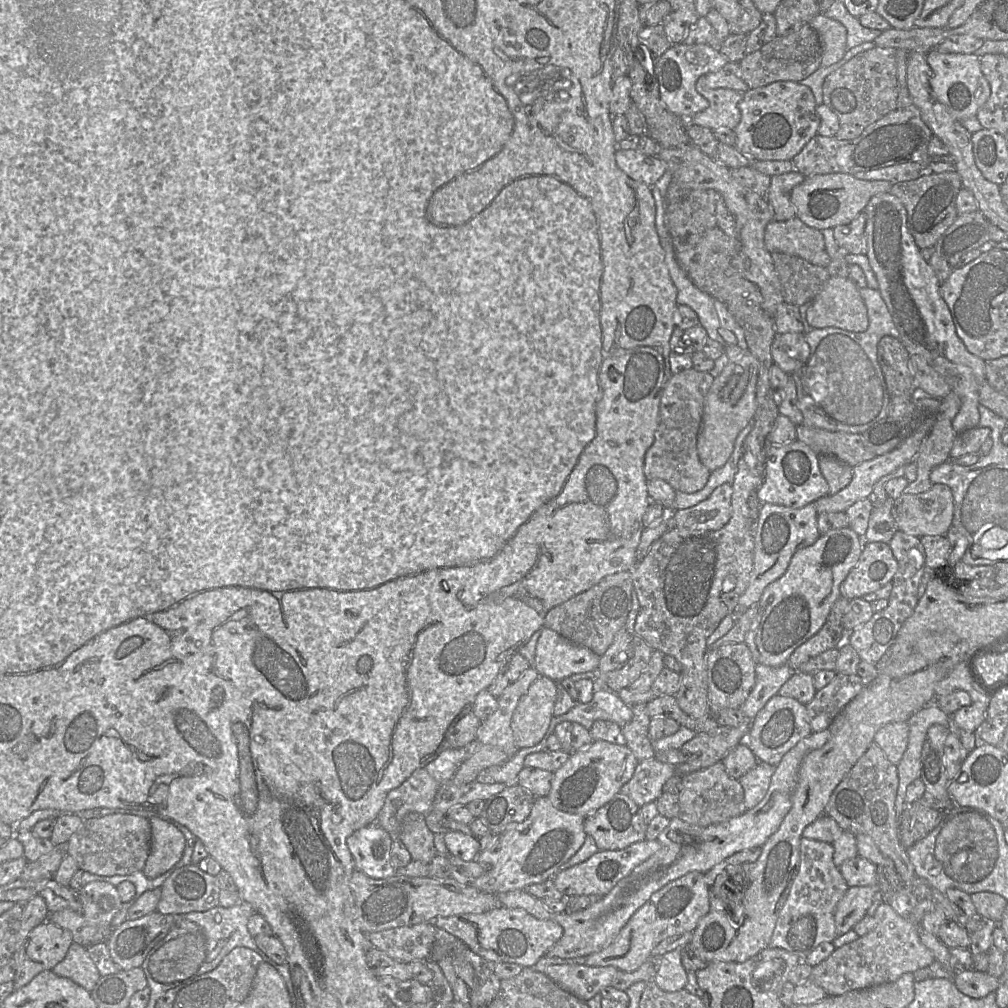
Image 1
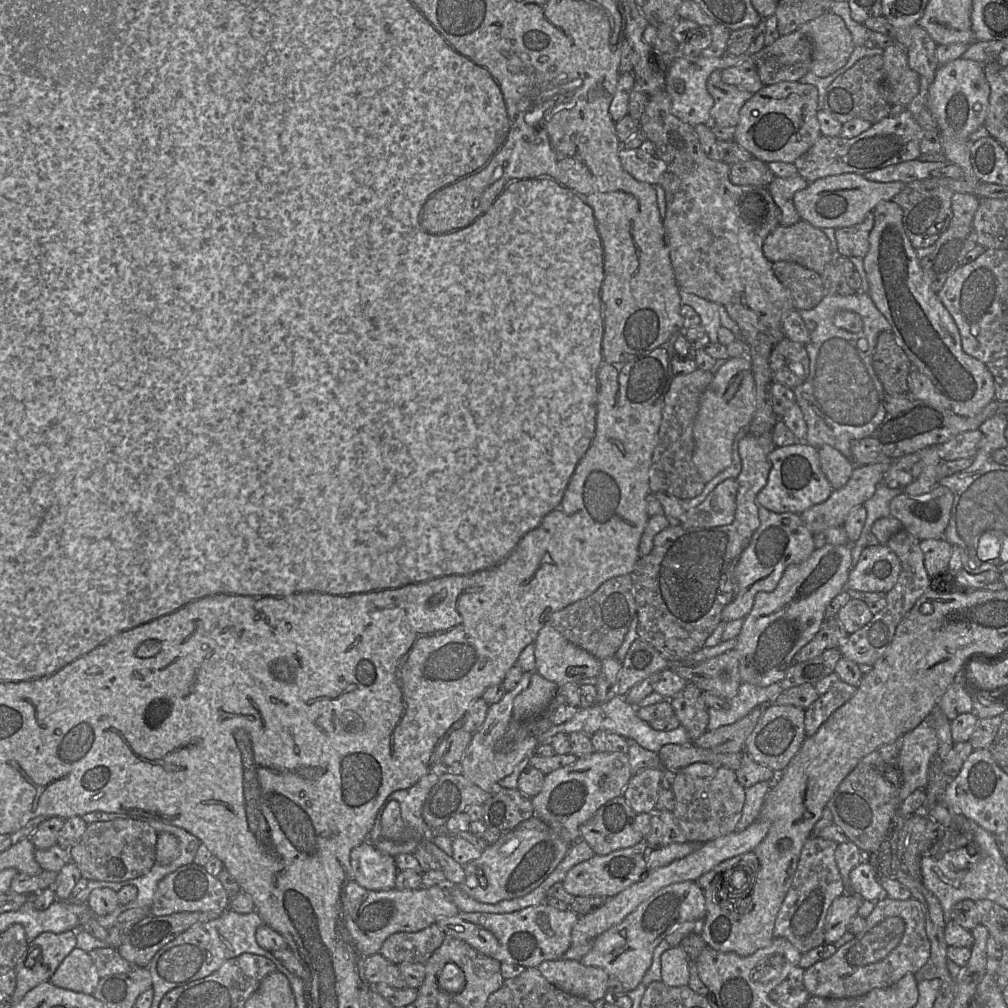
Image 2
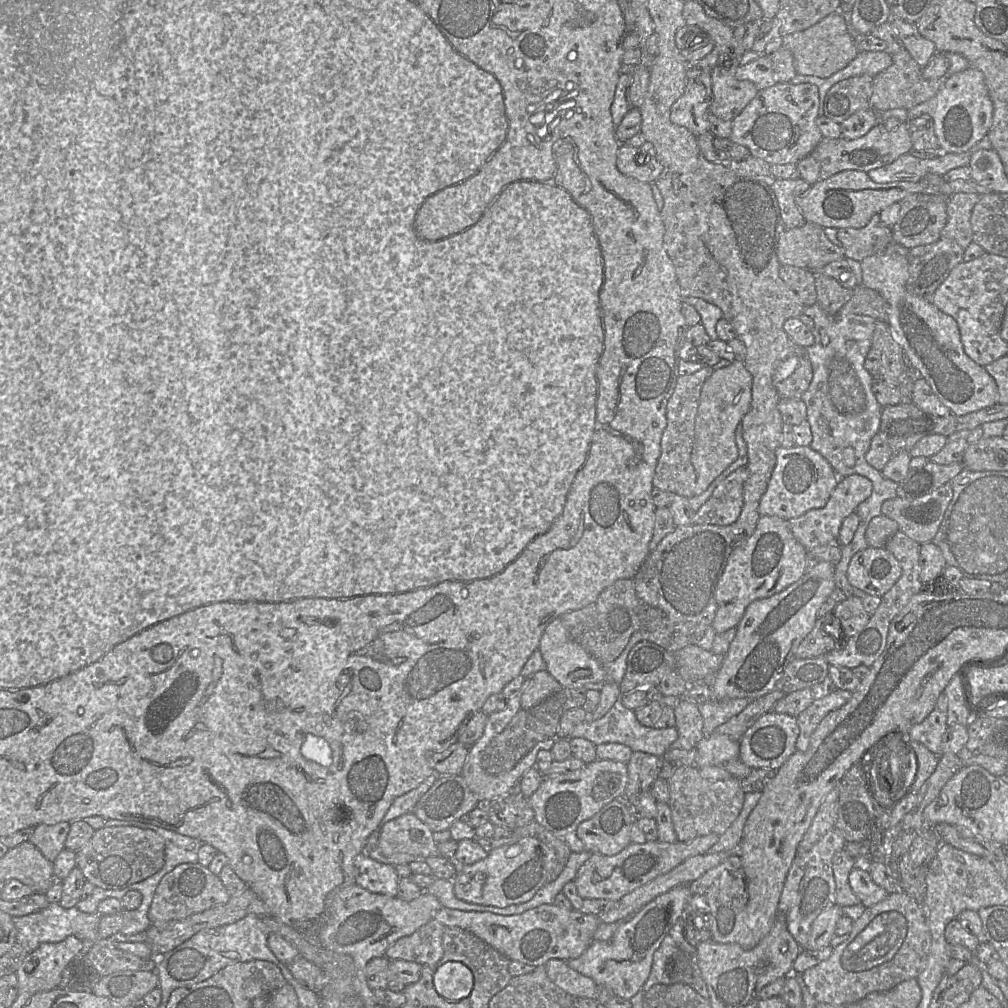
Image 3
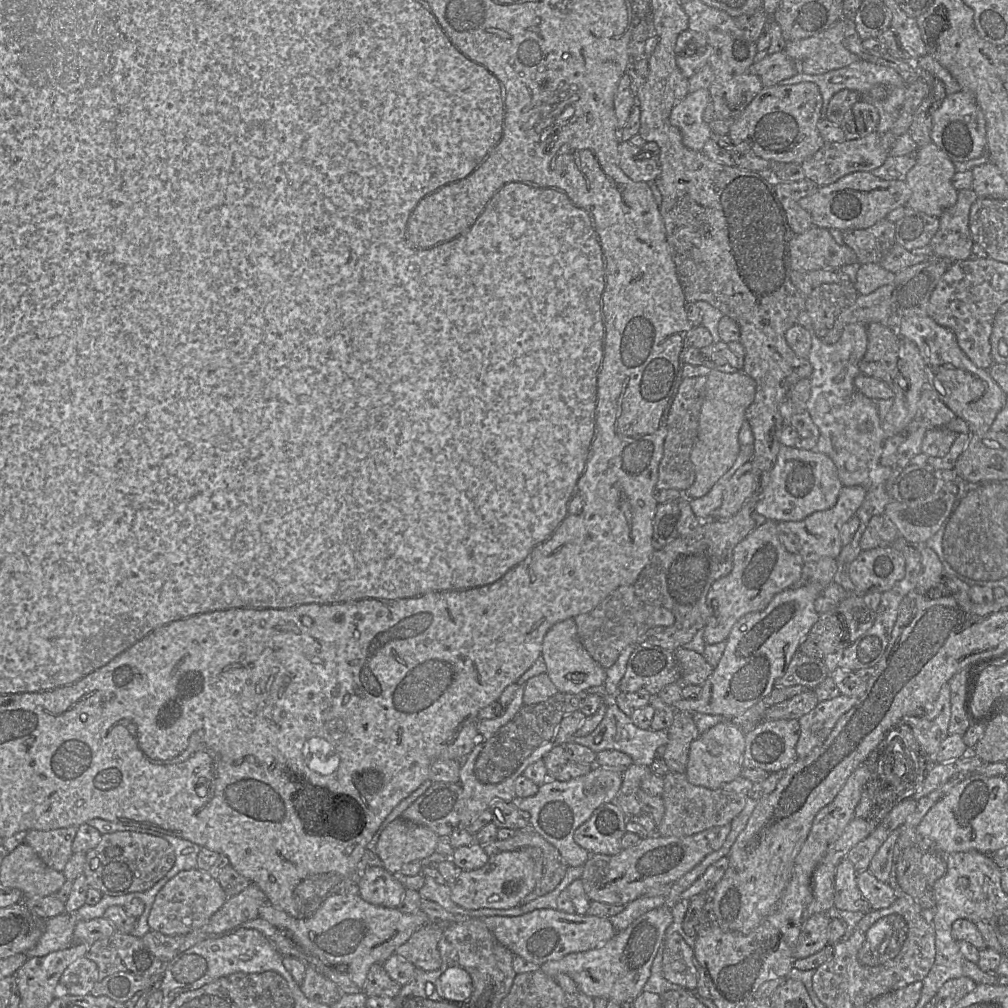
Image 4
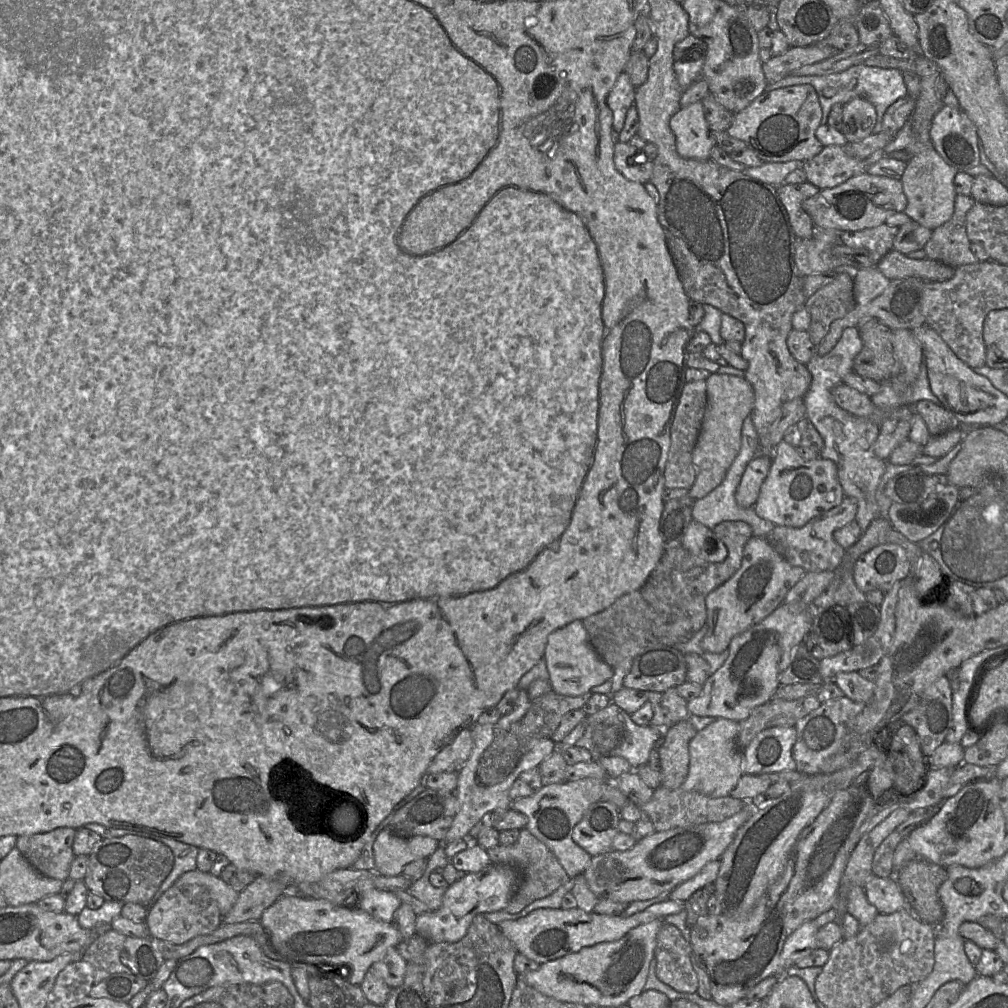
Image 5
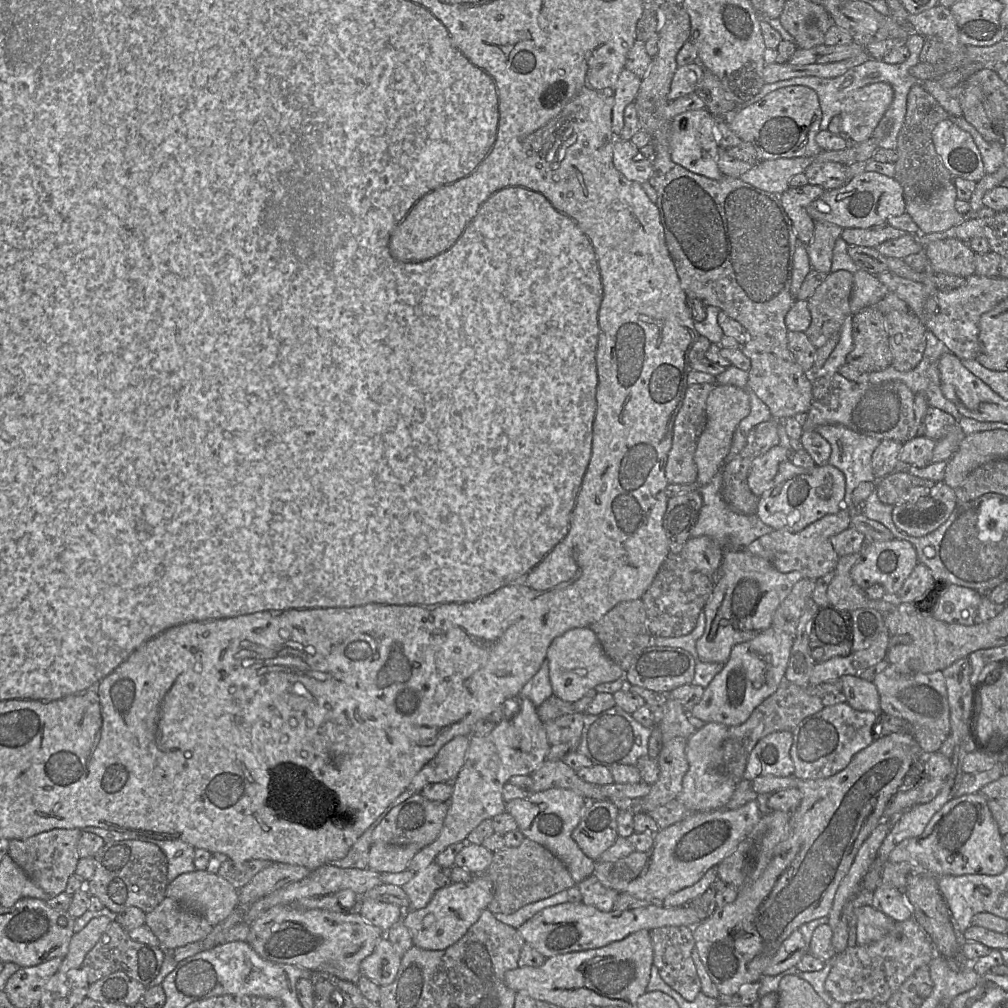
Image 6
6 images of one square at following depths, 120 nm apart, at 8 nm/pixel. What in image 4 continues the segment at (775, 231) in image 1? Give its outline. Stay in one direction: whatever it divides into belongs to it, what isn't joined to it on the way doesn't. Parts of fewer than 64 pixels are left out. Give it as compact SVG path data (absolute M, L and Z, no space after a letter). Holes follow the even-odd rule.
M811 226L807 231L794 235L789 243L792 270L811 272L814 270L843 267L858 263L856 253L845 244L837 244L829 229Z

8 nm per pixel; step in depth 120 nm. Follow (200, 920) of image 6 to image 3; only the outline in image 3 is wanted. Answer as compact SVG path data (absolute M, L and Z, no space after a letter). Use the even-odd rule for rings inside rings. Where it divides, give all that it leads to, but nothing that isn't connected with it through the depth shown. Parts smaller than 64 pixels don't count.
M183 863L168 872L159 882L154 893L148 918L151 925L163 925L170 921L183 920L193 914L223 905L230 895L217 875L199 863Z

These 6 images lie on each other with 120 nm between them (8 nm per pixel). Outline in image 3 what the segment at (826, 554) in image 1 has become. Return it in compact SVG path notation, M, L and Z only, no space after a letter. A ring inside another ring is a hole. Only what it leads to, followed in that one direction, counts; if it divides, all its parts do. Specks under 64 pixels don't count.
M829 562L819 563L781 592L755 600L746 608L721 667L710 684L715 700L755 700L776 689L786 666L796 658L798 646L814 628L818 610L836 588L835 566Z

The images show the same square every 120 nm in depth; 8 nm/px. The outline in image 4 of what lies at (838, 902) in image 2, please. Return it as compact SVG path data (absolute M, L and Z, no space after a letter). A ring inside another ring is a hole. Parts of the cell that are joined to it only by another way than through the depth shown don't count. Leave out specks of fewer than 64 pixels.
M818 913L804 922L794 949L794 958L796 960L809 957L828 944L830 921L831 918L827 913Z

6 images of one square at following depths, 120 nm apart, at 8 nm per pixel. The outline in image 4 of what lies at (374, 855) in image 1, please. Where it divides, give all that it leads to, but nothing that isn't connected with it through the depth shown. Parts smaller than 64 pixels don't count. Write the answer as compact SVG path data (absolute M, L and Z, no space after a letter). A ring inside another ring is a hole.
M374 866L361 867L358 889L364 901L386 908L397 908L405 893L398 875Z

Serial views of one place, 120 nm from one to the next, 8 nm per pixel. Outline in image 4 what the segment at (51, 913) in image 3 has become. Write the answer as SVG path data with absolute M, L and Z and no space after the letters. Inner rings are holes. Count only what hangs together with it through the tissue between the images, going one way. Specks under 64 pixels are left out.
M64 912L45 919L45 929L37 944L28 951L27 959L32 956L45 956L74 944L74 929L78 919L76 914Z

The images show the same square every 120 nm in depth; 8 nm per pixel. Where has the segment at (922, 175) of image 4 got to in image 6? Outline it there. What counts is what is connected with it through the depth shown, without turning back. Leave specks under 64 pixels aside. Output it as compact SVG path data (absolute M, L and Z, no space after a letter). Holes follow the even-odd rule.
M951 181L925 197L905 199L906 213L916 223L921 234L944 232L960 225L965 220L965 216L959 214L955 209L956 200L956 188L954 182Z

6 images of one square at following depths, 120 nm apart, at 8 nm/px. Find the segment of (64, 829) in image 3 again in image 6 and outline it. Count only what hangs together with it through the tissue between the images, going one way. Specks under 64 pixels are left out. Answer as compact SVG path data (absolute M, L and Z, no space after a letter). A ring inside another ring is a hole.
M54 828L25 840L9 840L8 855L34 884L54 897L65 891L69 877L75 873L81 832L78 828Z

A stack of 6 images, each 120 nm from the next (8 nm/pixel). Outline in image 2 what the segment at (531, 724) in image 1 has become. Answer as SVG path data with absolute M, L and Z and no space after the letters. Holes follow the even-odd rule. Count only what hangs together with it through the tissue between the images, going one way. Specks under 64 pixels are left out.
M532 672L528 687L515 699L512 719L523 722L539 716L554 698L558 685L542 677L538 672Z

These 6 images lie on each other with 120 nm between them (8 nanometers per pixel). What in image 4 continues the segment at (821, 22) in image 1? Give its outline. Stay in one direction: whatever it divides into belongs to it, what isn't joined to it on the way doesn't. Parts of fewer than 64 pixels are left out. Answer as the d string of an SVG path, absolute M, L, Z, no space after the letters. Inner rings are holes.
M841 18L813 37L787 42L784 52L799 65L799 72L817 75L846 67L861 58L843 44L846 19Z

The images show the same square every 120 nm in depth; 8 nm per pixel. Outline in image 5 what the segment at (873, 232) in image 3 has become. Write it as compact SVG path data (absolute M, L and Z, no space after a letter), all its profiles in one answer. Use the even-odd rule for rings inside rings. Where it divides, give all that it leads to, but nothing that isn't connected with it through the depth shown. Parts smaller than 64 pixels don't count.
M883 223L877 227L858 231L841 231L839 241L851 248L867 249L875 261L880 261L893 249L899 227Z

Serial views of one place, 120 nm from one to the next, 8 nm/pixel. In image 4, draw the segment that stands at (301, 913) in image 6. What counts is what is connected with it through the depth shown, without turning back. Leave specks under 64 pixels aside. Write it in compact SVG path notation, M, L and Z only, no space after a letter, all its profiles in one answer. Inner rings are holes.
M337 893L324 900L321 906L309 917L294 917L287 912L266 903L259 908L259 917L284 931L300 948L333 967L344 969L351 981L363 989L367 973L373 964L383 964L411 935L426 925L430 920L427 915L418 911L404 914L398 908L386 908L364 901L359 894Z

